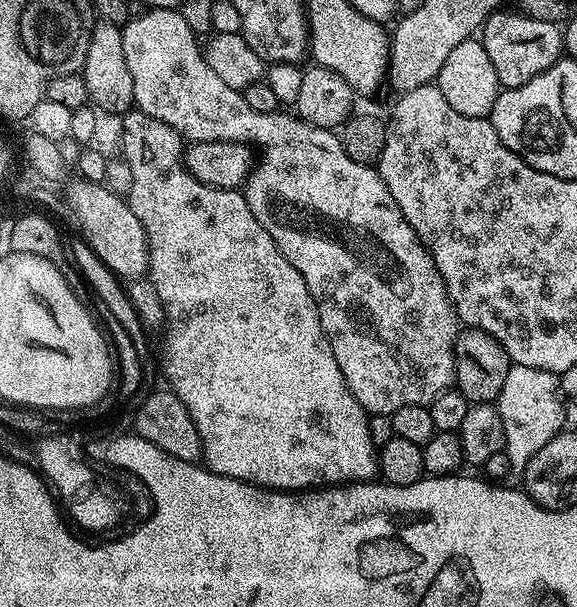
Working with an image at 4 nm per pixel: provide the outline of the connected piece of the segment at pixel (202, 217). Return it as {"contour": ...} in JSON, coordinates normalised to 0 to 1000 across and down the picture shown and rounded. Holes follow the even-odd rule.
{"contour":[[[229,181],[211,193],[213,198],[213,250],[211,262],[220,265],[231,303],[224,306],[224,320],[217,326],[220,336],[237,353],[237,366],[251,379],[255,394],[255,448],[265,471],[272,471],[272,491],[279,491],[282,526],[289,549],[282,554],[282,613],[289,618],[295,644],[321,669],[338,699],[341,715],[352,730],[350,756],[357,769],[380,784],[395,784],[406,791],[423,791],[426,797],[442,797],[449,804],[475,804],[487,811],[510,812],[513,807],[551,807],[562,801],[593,801],[617,794],[643,794],[653,784],[653,740],[640,722],[640,685],[629,671],[612,656],[598,623],[591,616],[591,603],[584,603],[584,590],[577,583],[574,557],[563,550],[556,537],[553,512],[546,494],[529,471],[529,458],[508,445],[508,438],[480,412],[473,392],[438,359],[438,346],[432,346],[432,333],[419,315],[404,310],[371,310],[360,303],[341,300],[334,287],[328,287],[314,269],[314,237],[302,222],[282,221],[291,216],[286,201],[265,194],[258,188]],[[269,217],[282,222],[269,231]]]}

